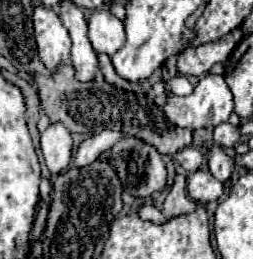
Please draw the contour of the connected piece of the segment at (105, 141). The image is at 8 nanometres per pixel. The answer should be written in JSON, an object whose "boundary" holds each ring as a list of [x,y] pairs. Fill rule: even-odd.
{"boundary":[[[101,131],[101,133],[97,133],[97,135],[93,135],[93,137],[89,137],[89,139],[85,139],[81,145],[79,145],[79,149],[77,149],[77,155],[75,155],[75,159],[73,159],[73,163],[75,163],[75,167],[87,167],[87,165],[91,165],[93,161],[97,161],[97,157],[103,153],[103,151],[107,151],[117,139],[121,139],[123,135],[121,133],[115,133],[115,131]]]}

